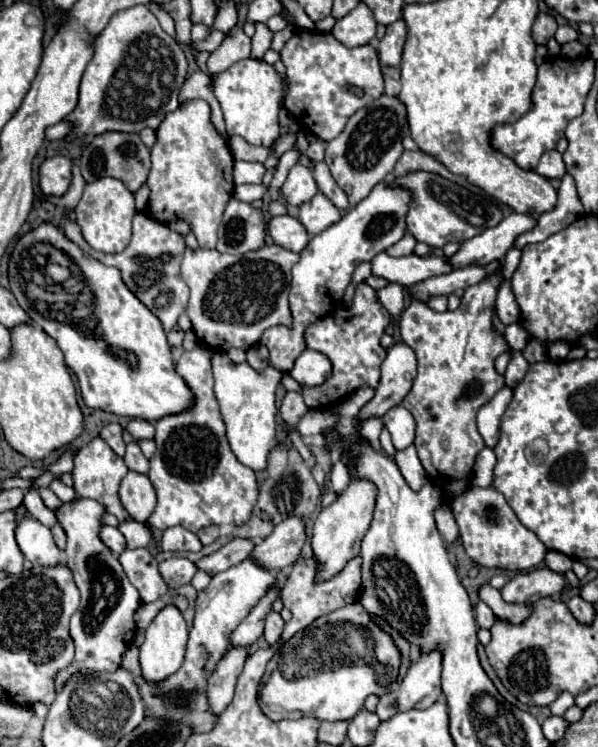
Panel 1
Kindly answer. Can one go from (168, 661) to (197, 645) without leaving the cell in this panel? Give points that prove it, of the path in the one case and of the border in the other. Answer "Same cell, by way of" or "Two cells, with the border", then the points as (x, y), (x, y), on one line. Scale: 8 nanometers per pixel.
Two cells, with the border (139, 648), (142, 677), (150, 683), (160, 684), (168, 677), (176, 674), (183, 665), (190, 629)

